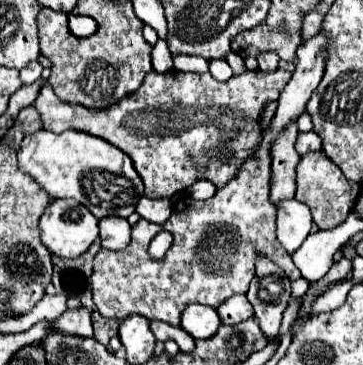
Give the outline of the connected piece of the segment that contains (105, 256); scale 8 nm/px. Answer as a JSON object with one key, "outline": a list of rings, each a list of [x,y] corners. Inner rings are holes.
{"outline":[[[324,32],[302,42],[296,52],[296,70],[278,98],[278,110],[270,128],[264,130],[258,150],[244,162],[240,168],[242,172],[238,172],[230,184],[202,202],[192,196],[180,198],[174,204],[172,216],[164,224],[140,220],[132,228],[132,242],[128,248],[118,252],[100,250],[94,256],[92,300],[104,318],[124,320],[132,314],[142,314],[148,320],[162,320],[178,326],[182,310],[192,302],[218,308],[226,298],[246,294],[248,284],[254,278],[254,262],[258,254],[266,254],[276,262],[290,280],[300,278],[290,254],[276,240],[276,206],[270,202],[270,144],[290,120],[304,112],[310,94],[318,88],[324,76],[328,46],[328,36]],[[162,230],[170,232],[174,240],[164,258],[154,260],[148,254],[148,246]]]}

